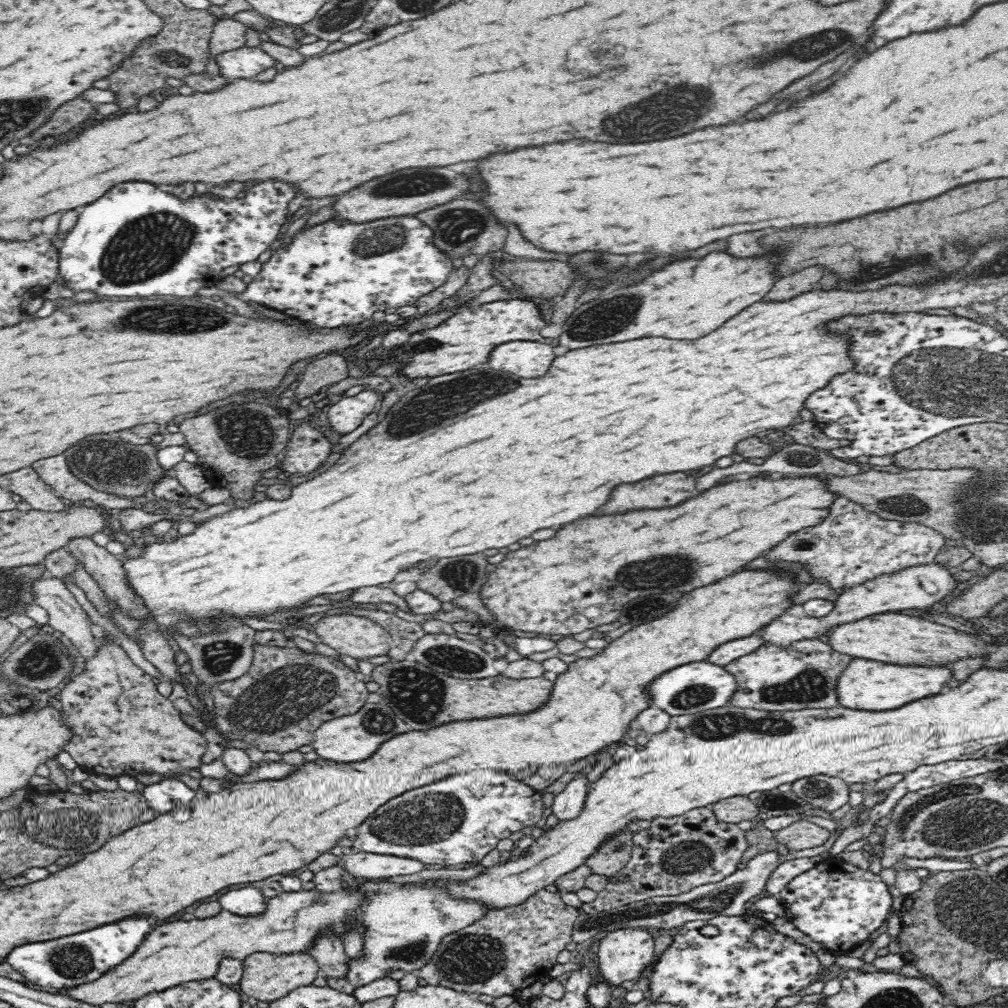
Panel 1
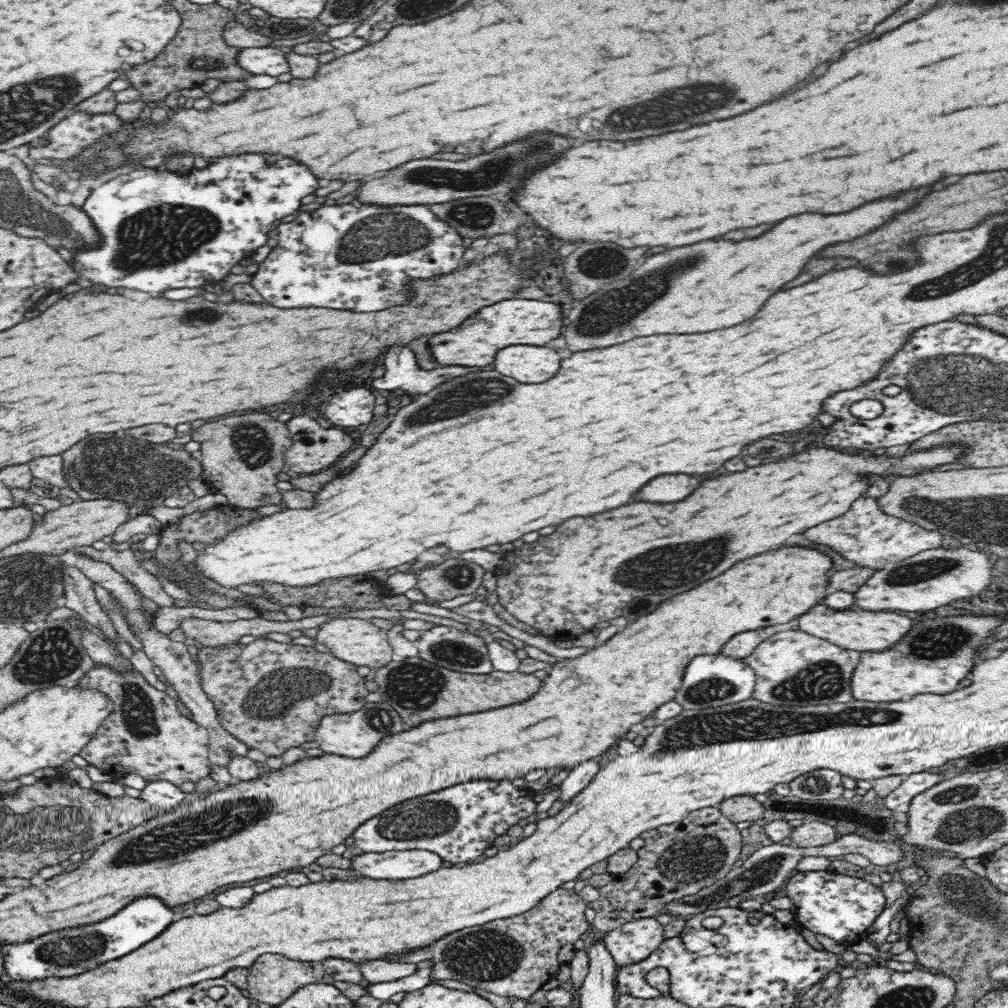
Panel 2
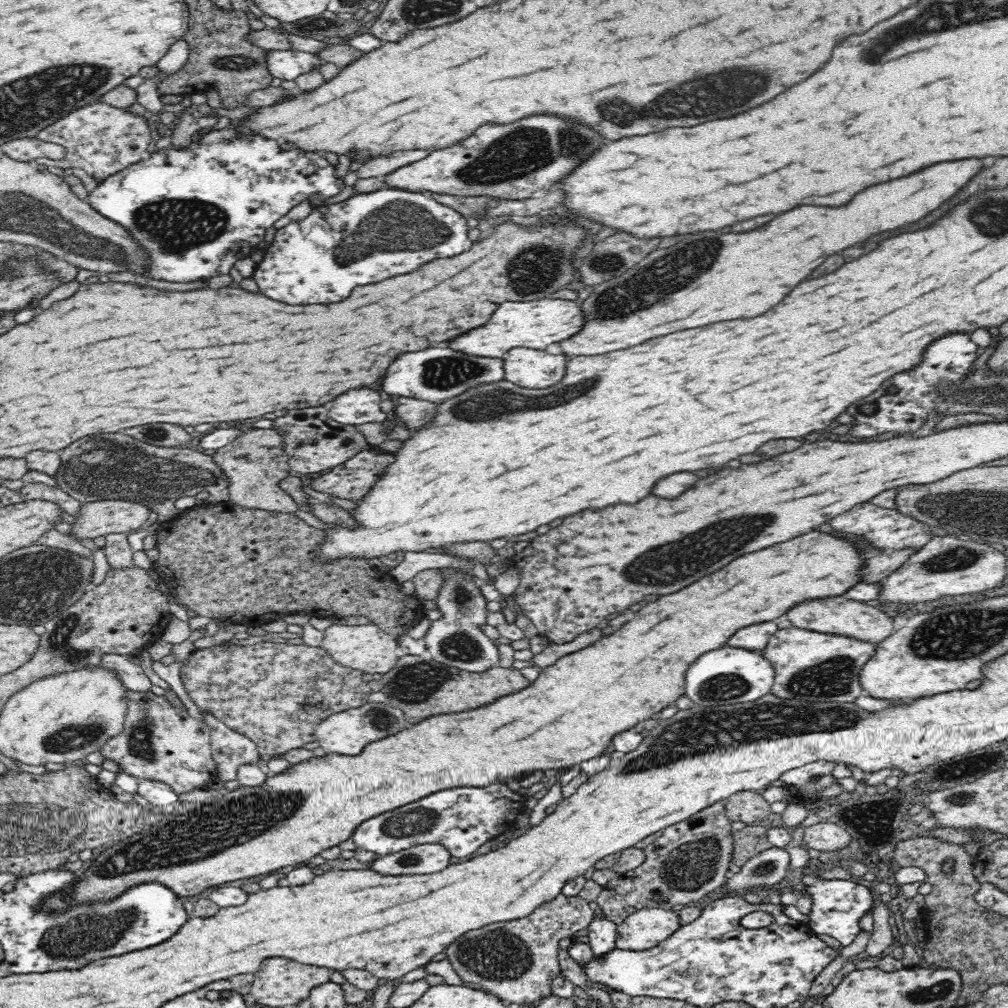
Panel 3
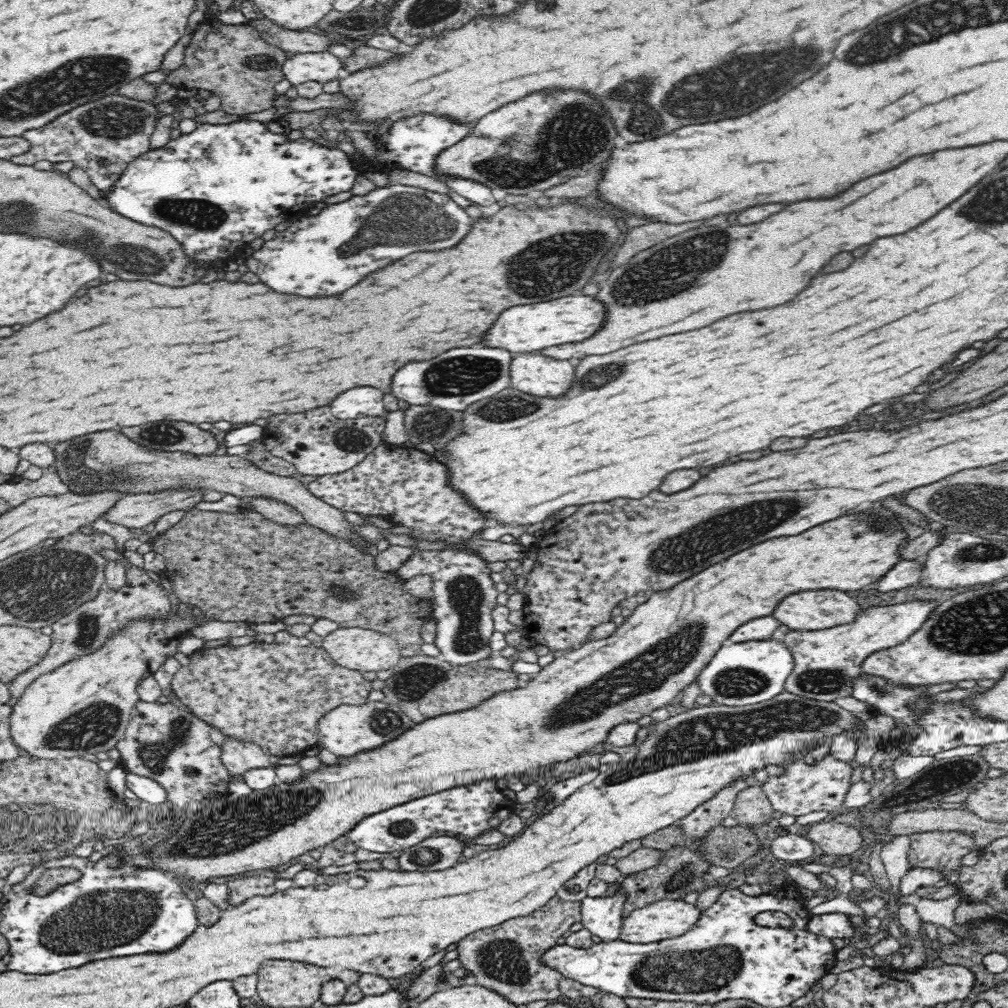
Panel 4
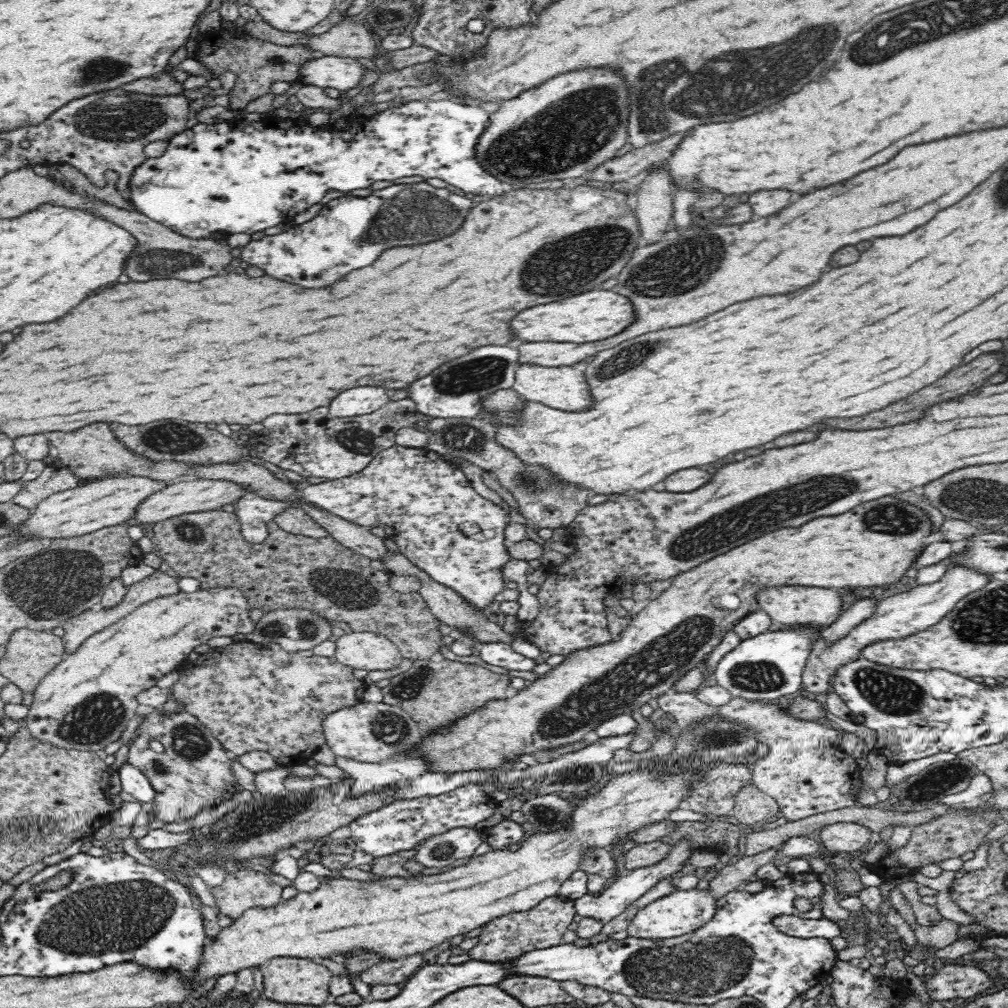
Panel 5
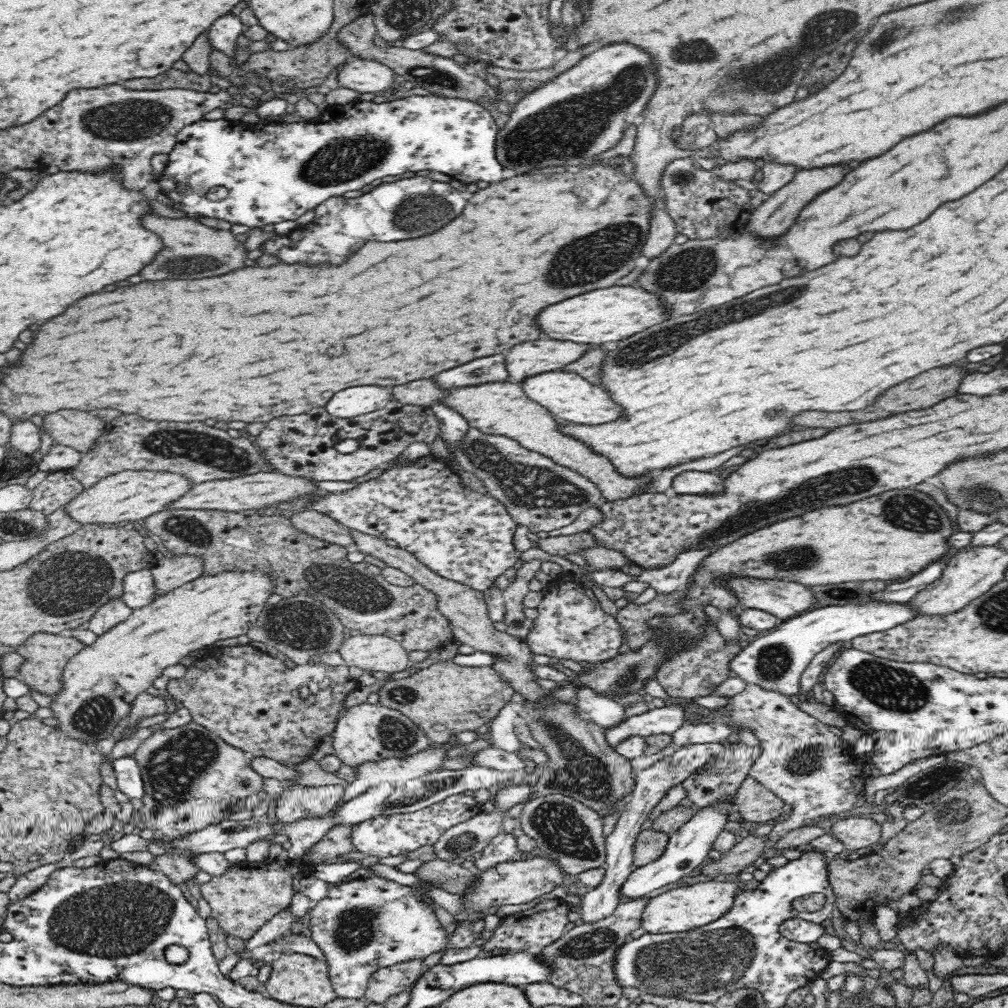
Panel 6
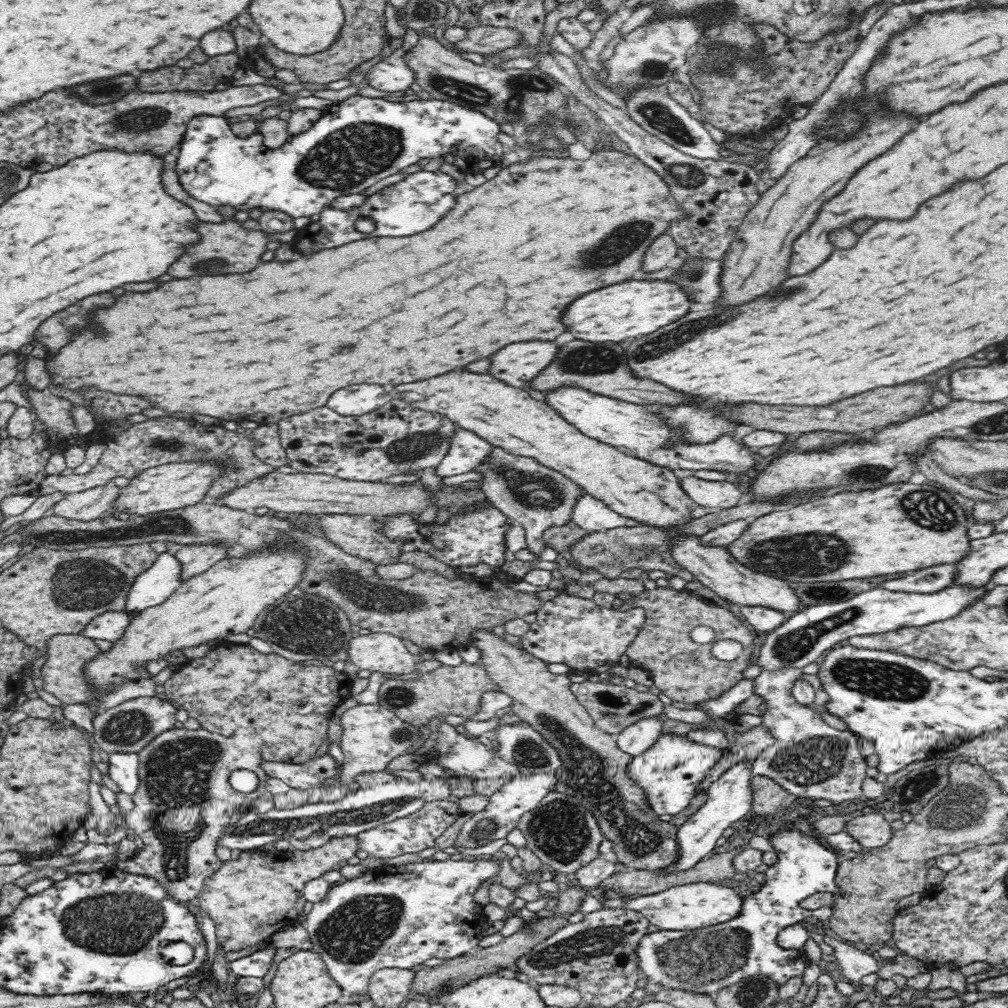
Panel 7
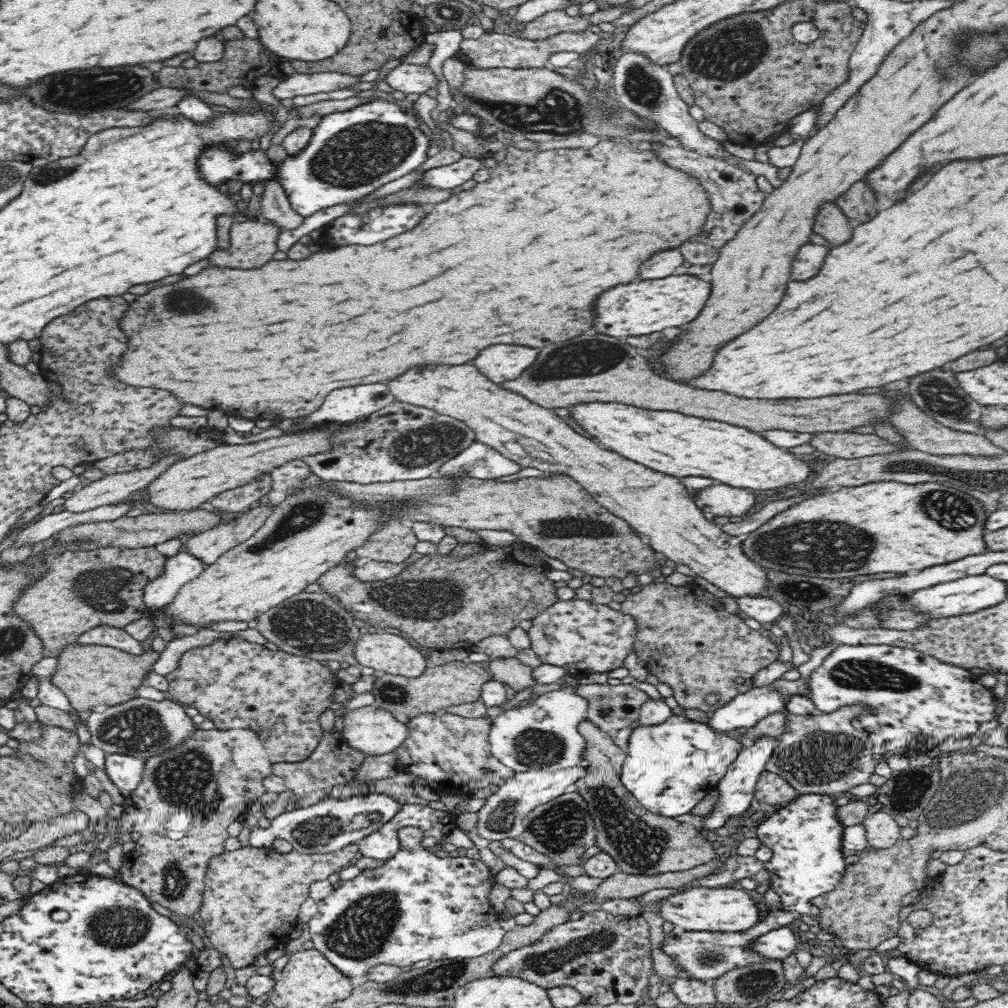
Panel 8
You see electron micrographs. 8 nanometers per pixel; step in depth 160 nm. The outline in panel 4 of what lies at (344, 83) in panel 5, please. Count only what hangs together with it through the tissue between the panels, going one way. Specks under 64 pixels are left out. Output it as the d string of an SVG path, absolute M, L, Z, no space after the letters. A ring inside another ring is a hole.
M328 51L292 53L281 63L280 69L294 86L310 80L324 83L343 77L342 62Z

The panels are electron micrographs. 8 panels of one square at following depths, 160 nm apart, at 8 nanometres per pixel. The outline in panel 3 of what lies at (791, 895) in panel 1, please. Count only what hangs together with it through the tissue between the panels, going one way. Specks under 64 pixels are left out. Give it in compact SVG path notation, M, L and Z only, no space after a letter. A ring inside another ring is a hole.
M806 874L802 878L806 898L810 898L809 927L816 934L828 934L836 938L841 948L848 946L860 932L861 918L872 912L877 899L874 890L850 880L824 879L818 874Z

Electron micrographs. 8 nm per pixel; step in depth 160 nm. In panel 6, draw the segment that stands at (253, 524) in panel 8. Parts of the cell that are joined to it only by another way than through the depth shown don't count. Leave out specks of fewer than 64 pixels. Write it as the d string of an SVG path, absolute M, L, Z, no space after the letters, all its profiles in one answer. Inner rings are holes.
M173 555L170 557L156 556L155 563L150 567L152 579L154 579L154 598L168 594L171 590L196 580L202 574L202 559L192 555Z

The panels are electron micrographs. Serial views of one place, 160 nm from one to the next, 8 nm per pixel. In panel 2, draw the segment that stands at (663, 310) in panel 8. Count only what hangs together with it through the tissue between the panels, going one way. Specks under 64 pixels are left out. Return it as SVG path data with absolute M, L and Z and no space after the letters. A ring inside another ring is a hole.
M510 298L496 302L492 306L482 306L476 314L472 314L466 322L447 330L444 334L434 334L430 338L430 352L434 361L442 366L483 367L494 362L498 350L508 346L529 345L545 346L554 340L561 340L562 310L559 304Z

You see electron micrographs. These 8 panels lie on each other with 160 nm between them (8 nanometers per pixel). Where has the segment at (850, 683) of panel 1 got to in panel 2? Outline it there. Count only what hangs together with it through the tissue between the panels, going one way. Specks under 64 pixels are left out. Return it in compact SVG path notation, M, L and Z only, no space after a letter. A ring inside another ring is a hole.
M986 615L934 619L919 617L913 629L897 645L882 652L860 653L860 662L851 678L853 699L888 704L912 698L914 694L948 694L956 690L960 680L972 670L972 664L977 663L974 650L993 641L990 638L992 628L998 628L1002 622L1006 622L1006 618Z

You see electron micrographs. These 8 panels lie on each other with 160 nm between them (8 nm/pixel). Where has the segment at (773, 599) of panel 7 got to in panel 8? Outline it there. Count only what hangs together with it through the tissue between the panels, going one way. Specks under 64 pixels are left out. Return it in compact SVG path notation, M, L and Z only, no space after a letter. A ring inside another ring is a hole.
M464 364L464 366L430 366L430 368L426 368L426 370L408 370L406 374L402 374L402 378L392 380L392 382L388 384L388 388L390 388L390 392L392 392L396 401L408 403L414 406L421 406L434 410L434 412L437 412L438 414L457 418L459 421L462 421L466 426L468 426L470 430L474 431L476 440L495 448L502 456L521 464L524 468L538 468L538 470L552 472L553 475L562 475L572 478L572 480L578 482L578 485L582 486L582 488L590 494L594 501L608 509L610 513L624 519L635 532L641 534L641 536L645 538L657 554L660 554L663 558L667 558L669 562L672 562L672 564L678 563L688 566L696 575L705 578L708 582L714 584L714 586L717 586L727 594L730 594L730 596L734 596L736 599L757 596L771 598L771 596L769 596L769 580L764 568L759 567L757 563L746 557L744 551L742 551L741 538L727 535L718 525L714 525L712 521L707 520L704 515L702 515L703 511L700 510L700 507L698 507L696 503L694 503L686 486L682 483L682 480L668 474L659 473L657 470L652 470L648 466L644 466L639 462L634 462L613 450L602 447L594 438L588 438L578 433L562 417L556 415L553 409L540 406L539 404L534 404L534 402L532 402L529 398L526 398L512 390L506 390L500 384L492 382L490 378L484 378L484 374L480 374L480 372L476 370L476 366Z

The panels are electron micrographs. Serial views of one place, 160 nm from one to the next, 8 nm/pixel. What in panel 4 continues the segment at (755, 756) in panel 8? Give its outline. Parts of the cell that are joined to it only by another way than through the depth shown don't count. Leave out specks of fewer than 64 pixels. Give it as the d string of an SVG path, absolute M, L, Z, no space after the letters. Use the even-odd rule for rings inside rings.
M609 892L604 897L587 896L581 902L583 928L602 941L615 941L623 925L624 893Z

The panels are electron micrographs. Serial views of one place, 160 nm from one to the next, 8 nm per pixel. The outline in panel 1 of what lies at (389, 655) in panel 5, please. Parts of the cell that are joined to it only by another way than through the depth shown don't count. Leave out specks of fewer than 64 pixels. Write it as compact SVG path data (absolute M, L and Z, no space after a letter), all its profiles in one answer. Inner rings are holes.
M328 614L315 622L321 642L352 658L384 656L390 650L387 632L374 619L346 614Z

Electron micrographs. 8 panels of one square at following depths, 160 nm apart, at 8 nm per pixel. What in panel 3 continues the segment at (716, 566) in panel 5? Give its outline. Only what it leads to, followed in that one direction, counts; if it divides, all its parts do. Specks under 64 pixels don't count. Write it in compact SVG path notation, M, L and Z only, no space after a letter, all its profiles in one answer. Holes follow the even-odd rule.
M810 532L790 542L736 558L730 566L704 576L692 586L649 602L635 613L632 620L616 628L612 634L559 658L552 666L541 668L536 681L518 694L504 696L494 703L462 714L426 718L410 730L402 730L371 743L362 754L354 757L328 753L310 758L291 765L280 774L268 776L258 786L240 786L233 791L224 788L212 804L198 806L186 814L168 813L158 823L146 825L134 835L95 853L87 870L74 878L70 892L48 894L40 900L38 907L42 913L57 915L76 905L113 901L128 888L146 882L168 886L179 897L196 896L210 886L224 882L232 884L232 880L269 875L299 866L321 851L348 840L362 822L439 790L507 784L535 771L546 771L548 768L568 770L580 765L603 755L616 734L655 718L683 696L686 670L702 654L724 647L737 630L774 621L800 602L844 594L858 582L863 563L860 550L852 542L822 532Z

